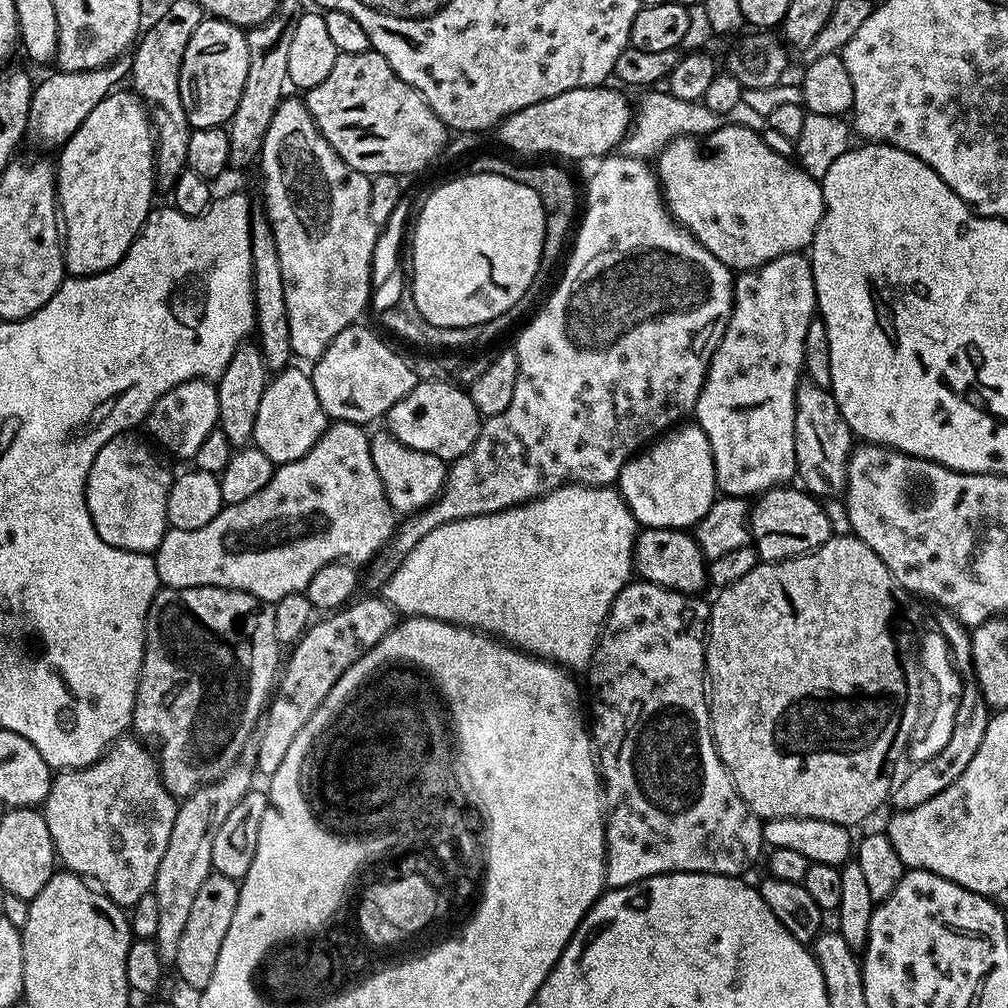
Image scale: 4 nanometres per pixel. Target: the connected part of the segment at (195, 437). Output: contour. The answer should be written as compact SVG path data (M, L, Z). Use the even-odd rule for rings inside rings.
M201 378L187 380L174 386L174 390L162 394L162 398L154 402L154 406L148 412L147 428L149 432L147 435L161 449L164 447L166 451L173 452L176 456L195 458L198 454L198 446L202 446L206 434L215 432L218 428L218 394L215 383Z

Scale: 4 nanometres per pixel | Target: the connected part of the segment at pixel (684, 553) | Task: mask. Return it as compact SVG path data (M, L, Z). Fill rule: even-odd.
M645 528L636 533L636 545L632 551L634 572L641 581L672 588L675 592L703 593L708 584L708 566L691 531L679 528Z

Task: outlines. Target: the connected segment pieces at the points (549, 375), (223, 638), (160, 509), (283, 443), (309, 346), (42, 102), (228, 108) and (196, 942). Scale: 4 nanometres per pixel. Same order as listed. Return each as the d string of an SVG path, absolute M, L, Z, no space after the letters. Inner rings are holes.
M609 154L595 165L596 169L592 172L592 177L588 180L588 209L583 209L582 219L579 221L578 227L574 232L574 240L576 236L576 245L572 248L572 257L568 260L568 265L564 268L564 277L560 280L560 285L552 292L552 297L544 304L544 309L525 326L520 332L520 337L516 340L514 351L518 358L518 378L514 382L514 398L510 398L510 406L506 406L506 410L502 410L502 414L494 414L487 417L480 425L480 433L474 442L474 446L470 446L470 450L466 450L466 454L462 454L458 459L451 461L450 467L447 469L444 478L444 489L440 491L440 495L428 505L427 508L405 515L399 521L398 531L393 535L390 541L390 552L396 555L396 558L403 558L408 555L410 550L414 550L414 546L418 546L418 542L422 542L422 538L426 538L426 534L430 534L430 530L434 530L439 524L449 524L451 520L465 520L466 518L474 518L482 514L490 514L491 512L501 512L507 508L513 508L519 504L525 504L527 500L535 500L539 497L545 496L547 492L553 492L555 488L560 488L564 484L589 484L592 488L603 488L605 486L612 486L619 481L620 471L622 466L631 460L633 456L637 455L649 442L655 441L661 434L669 431L673 426L679 425L685 419L684 416L693 411L700 397L700 391L704 385L704 379L708 377L708 367L712 361L714 350L718 350L718 346L722 342L722 338L726 334L726 326L728 319L732 313L732 289L734 287L734 272L733 269L727 268L722 261L714 258L714 254L710 254L710 250L706 250L706 246L702 246L694 239L688 232L688 229L683 228L671 212L668 210L667 203L664 198L663 191L660 187L660 181L656 179L656 173L653 165L648 160L639 160L633 156L626 156L623 154Z
M214 586L161 587L152 600L148 617L144 623L144 657L140 667L140 681L136 687L136 709L132 711L131 727L139 739L154 745L155 751L158 753L160 780L166 786L169 794L177 798L191 796L192 792L197 791L205 784L223 779L235 767L243 748L250 744L258 725L261 723L262 715L274 691L274 685L281 668L282 645L274 634L274 610L271 603L254 598L254 594L246 594L242 590L230 590L229 588L215 588Z
M132 430L121 432L98 450L84 487L84 502L102 542L127 552L152 554L170 527L166 502L174 472L156 457L157 449L136 434Z
M286 367L269 379L258 406L258 418L254 418L251 443L277 466L305 456L318 442L318 438L322 438L330 423L322 410L322 402L318 402L318 394L314 394L311 375L305 369L303 372L296 367Z
M285 98L281 100L278 110L274 110L274 118L270 122L270 130L266 130L266 138L262 142L262 150L258 157L258 165L260 164L260 176L264 179L264 204L262 204L263 211L268 214L268 221L272 223L272 229L274 230L274 242L278 242L278 262L282 262L282 282L286 286L286 318L290 318L290 346L292 347L293 357L299 358L300 356L307 362L315 362L320 359L320 355L326 350L326 346L330 346L330 342L334 338L338 338L338 334L342 334L342 330L346 330L350 325L357 323L361 319L360 315L364 312L364 307L368 304L368 291L374 288L374 277L372 275L372 255L374 254L374 246L376 245L376 238L378 235L378 226L370 218L370 186L372 185L371 179L365 176L364 173L354 170L341 158L341 156L335 152L330 146L330 142L326 142L326 138L318 130L318 126L314 122L314 118L308 112L307 103L302 99L291 100L291 98Z
M125 54L114 58L105 68L82 70L81 72L61 72L53 70L44 81L37 83L30 98L30 114L28 115L27 135L33 136L40 144L53 150L59 149L72 137L74 130L86 122L90 110L98 106L98 102L106 99L113 90L129 79L132 74L132 57Z
M205 18L198 30L194 30L194 38L190 38L190 46L186 46L186 54L182 58L180 93L188 123L193 128L219 128L227 125L238 106L238 98L242 98L242 86L246 86L247 69L248 47L245 29L225 20Z
M212 871L202 882L198 894L194 894L186 927L182 929L182 939L178 941L178 950L174 967L176 976L182 982L190 982L190 986L203 990L210 986L210 978L214 978L214 966L218 966L218 953L222 951L222 942L230 931L230 922L234 922L234 910L238 910L238 894L240 885L234 878L226 878L226 874Z

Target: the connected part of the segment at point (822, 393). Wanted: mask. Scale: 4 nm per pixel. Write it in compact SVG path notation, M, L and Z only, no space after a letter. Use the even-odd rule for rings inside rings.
M811 382L798 385L794 414L794 454L798 480L801 480L799 483L817 498L839 497L848 487L848 457L853 447L853 434L842 418L842 410L831 391Z

